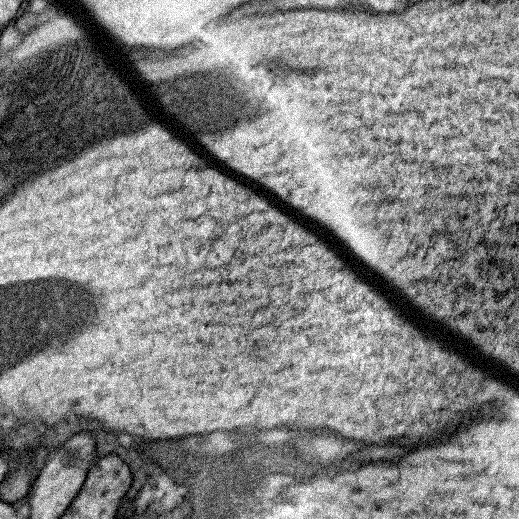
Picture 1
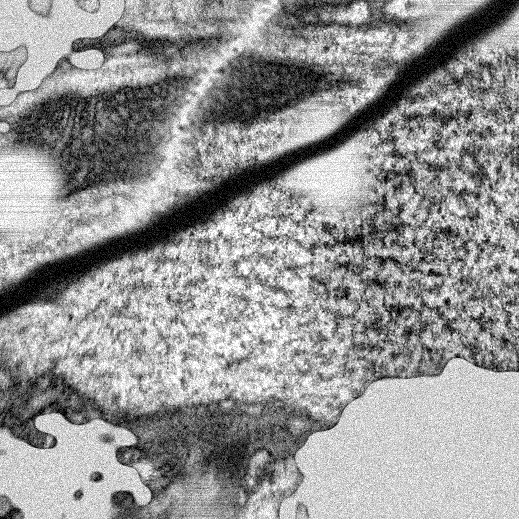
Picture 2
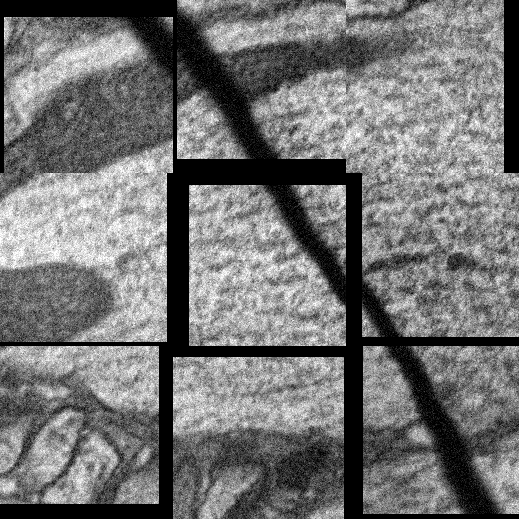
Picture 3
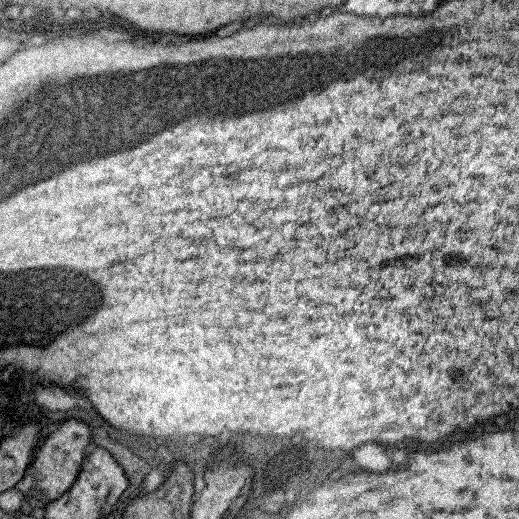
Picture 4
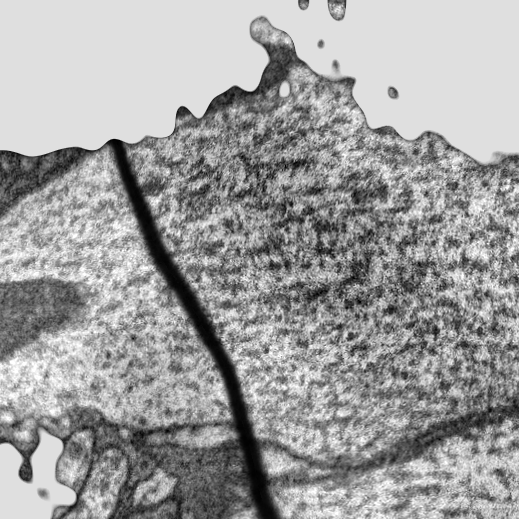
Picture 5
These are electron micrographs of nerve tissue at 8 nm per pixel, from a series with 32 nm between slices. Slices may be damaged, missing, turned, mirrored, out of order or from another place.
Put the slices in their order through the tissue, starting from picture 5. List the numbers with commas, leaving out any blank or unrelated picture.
5, 1, 2, 3, 4

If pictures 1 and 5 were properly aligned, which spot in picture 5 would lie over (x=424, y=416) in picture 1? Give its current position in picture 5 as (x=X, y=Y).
(x=386, y=436)

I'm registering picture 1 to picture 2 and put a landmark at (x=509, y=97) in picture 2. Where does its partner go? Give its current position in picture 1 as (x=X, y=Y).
(x=511, y=147)

